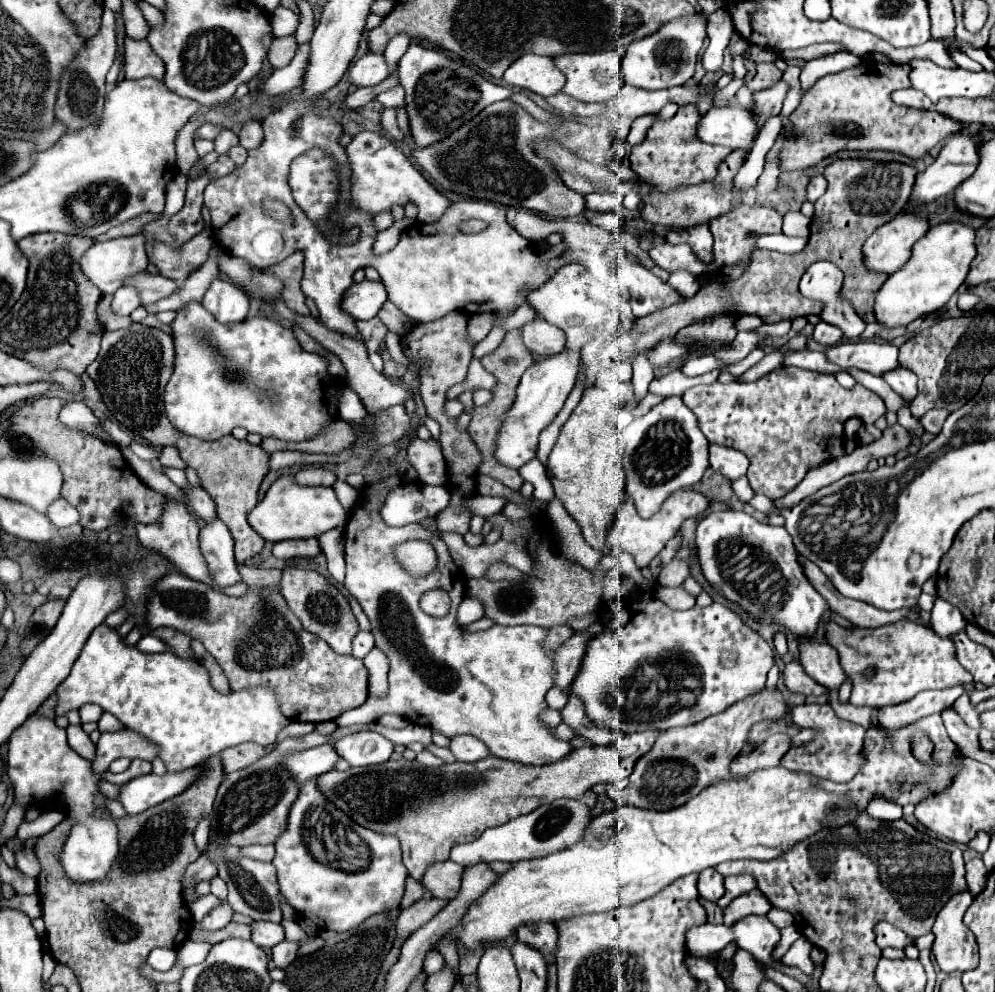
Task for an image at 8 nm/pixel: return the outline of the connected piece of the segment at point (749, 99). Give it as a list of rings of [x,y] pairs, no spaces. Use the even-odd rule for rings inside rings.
[[[748,43],[748,47],[743,53],[744,65],[747,70],[746,83],[735,94],[735,100],[738,104],[734,106],[722,107],[722,109],[710,109],[706,115],[700,117],[700,125],[696,125],[696,135],[700,141],[706,141],[710,145],[724,145],[730,149],[744,149],[752,143],[754,133],[758,131],[758,125],[754,123],[754,117],[746,110],[750,110],[754,104],[752,92],[747,88],[747,82],[750,81],[756,74],[756,65],[748,58],[749,51],[753,45]]]

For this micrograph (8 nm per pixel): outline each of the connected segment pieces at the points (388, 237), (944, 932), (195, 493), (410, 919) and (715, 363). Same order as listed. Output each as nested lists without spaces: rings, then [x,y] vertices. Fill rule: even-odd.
[[[406,217],[398,222],[394,222],[388,229],[379,232],[374,243],[373,251],[382,254],[392,250],[400,239],[402,231],[412,225],[412,221]]]
[[[968,889],[952,895],[952,899],[938,911],[936,915],[936,923],[932,927],[934,933],[934,945],[932,945],[932,953],[940,965],[942,971],[952,973],[952,971],[972,971],[978,967],[978,943],[976,943],[976,935],[964,925],[962,917],[968,909],[968,905],[972,903],[972,895]]]
[[[192,487],[190,493],[186,493],[194,511],[204,519],[204,521],[214,521],[216,515],[216,505],[212,501],[212,497],[208,497],[208,493],[202,487]]]
[[[430,899],[430,901],[416,901],[412,907],[404,909],[396,921],[396,931],[398,931],[398,941],[406,941],[410,933],[414,933],[420,925],[428,923],[440,909],[444,909],[448,899]]]
[[[706,355],[706,357],[698,357],[698,359],[690,359],[686,365],[680,367],[680,371],[688,377],[694,377],[694,375],[702,375],[702,373],[708,373],[716,367],[722,367],[724,363],[720,363],[714,355]]]

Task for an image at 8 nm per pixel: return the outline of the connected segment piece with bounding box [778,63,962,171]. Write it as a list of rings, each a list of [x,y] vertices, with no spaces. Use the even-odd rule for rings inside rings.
[[[862,63],[820,77],[790,115],[792,127],[784,127],[784,147],[778,153],[778,169],[806,169],[842,149],[892,149],[908,157],[922,157],[940,139],[962,129],[962,123],[940,113],[908,109],[892,103],[890,93],[906,87],[910,87],[908,65],[894,63]]]

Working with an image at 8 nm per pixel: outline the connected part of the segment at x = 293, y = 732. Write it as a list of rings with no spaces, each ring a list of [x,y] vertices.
[[[292,723],[292,725],[288,725],[288,727],[284,727],[284,729],[280,731],[276,743],[284,741],[284,739],[288,739],[288,737],[302,737],[302,735],[310,733],[312,729],[314,729],[312,723]]]

